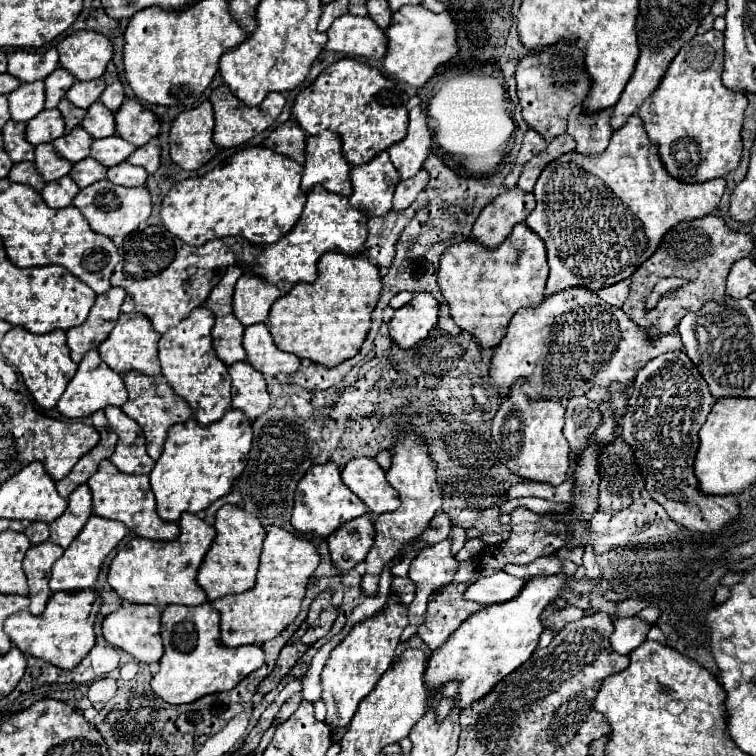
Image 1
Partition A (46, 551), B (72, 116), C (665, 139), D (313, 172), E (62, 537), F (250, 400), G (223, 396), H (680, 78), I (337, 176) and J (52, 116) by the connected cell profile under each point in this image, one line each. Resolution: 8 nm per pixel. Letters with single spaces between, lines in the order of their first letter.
A
B
C H
D I
E
F
G
J

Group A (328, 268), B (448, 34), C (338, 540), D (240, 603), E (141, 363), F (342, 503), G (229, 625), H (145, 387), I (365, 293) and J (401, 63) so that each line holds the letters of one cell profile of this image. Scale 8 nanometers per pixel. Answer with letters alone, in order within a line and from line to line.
A I
B J
C
D G
E
F
H

